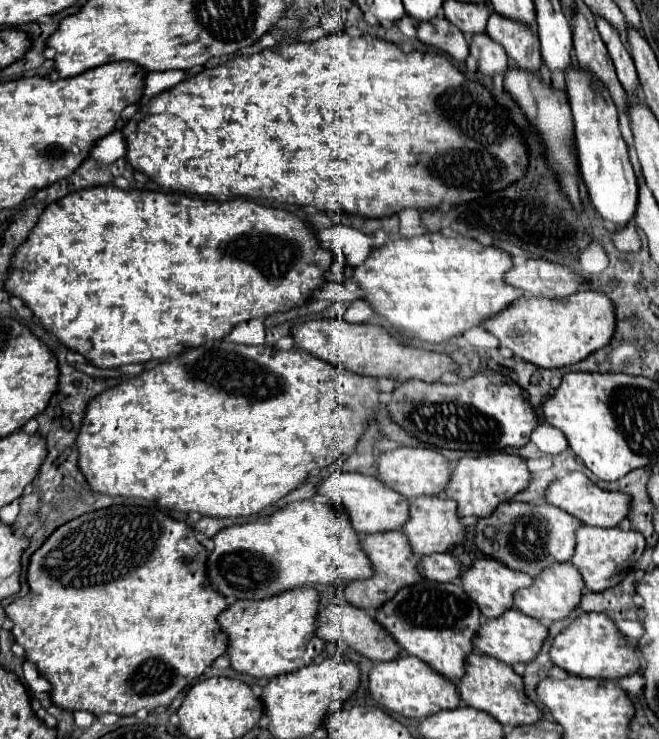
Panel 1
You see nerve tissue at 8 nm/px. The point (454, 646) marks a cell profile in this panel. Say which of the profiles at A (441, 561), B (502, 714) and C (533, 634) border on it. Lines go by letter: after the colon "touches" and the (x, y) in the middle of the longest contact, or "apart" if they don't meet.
A: touches (441, 581)
B: touches (464, 667)
C: touches (475, 635)

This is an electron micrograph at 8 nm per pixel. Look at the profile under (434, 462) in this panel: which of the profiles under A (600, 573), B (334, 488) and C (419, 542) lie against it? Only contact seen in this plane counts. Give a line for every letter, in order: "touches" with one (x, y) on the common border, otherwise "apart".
A: apart
B: touches (392, 488)
C: touches (426, 495)

